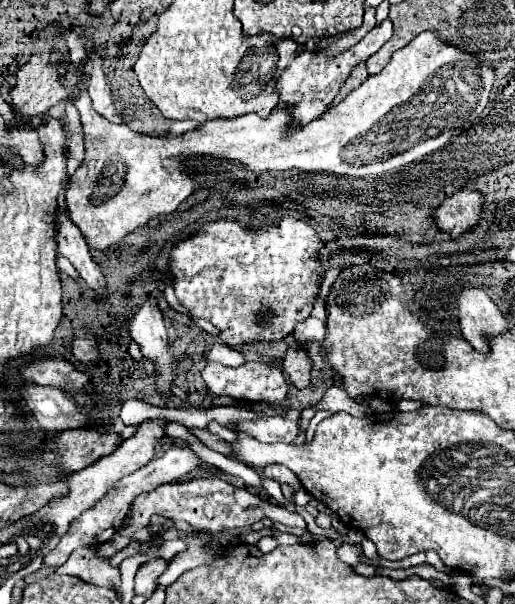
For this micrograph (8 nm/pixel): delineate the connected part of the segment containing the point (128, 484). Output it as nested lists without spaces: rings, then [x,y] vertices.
[[[172,446],[168,452],[164,452],[164,456],[160,458],[154,458],[148,466],[120,478],[120,482],[116,482],[116,486],[112,486],[112,490],[108,490],[108,494],[104,494],[104,498],[100,498],[96,502],[94,508],[86,510],[84,514],[80,514],[80,518],[76,518],[70,528],[62,538],[60,538],[60,544],[48,554],[44,556],[44,564],[48,566],[62,566],[68,556],[72,554],[72,550],[76,550],[78,546],[92,546],[92,544],[104,544],[108,542],[124,524],[124,516],[126,512],[130,510],[132,506],[132,500],[142,494],[142,492],[150,492],[154,488],[158,488],[160,484],[166,484],[166,482],[176,482],[180,478],[184,478],[186,474],[192,474],[192,470],[196,470],[196,466],[200,466],[200,458],[196,452],[192,452],[190,448],[180,448],[180,446]]]

